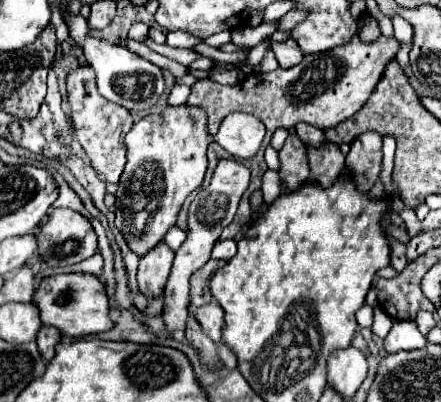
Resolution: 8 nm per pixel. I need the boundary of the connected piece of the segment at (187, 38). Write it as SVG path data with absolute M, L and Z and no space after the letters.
M170 31L167 34L166 43L171 47L189 48L201 42L200 39L183 31Z

